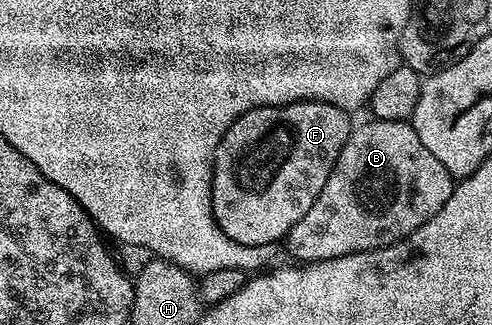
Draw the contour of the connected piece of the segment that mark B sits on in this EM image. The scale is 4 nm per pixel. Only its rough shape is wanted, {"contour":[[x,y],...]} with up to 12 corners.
{"contour":[[409,122],[350,134],[289,230],[308,264],[390,246],[453,174]]}

